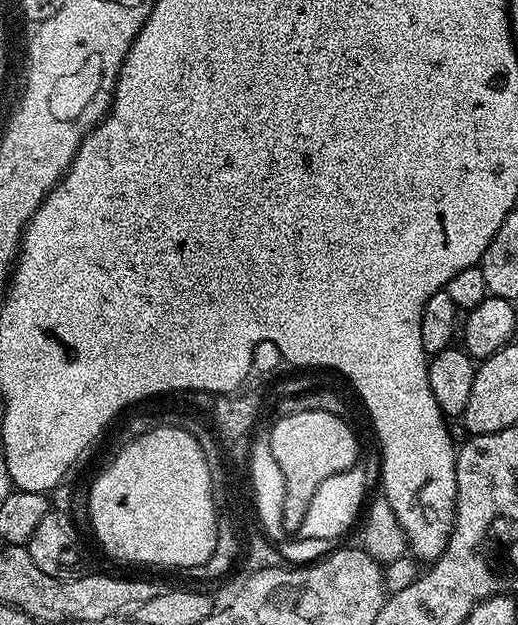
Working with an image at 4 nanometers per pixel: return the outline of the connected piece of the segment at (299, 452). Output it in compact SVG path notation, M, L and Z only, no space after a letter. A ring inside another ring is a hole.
M299 415L296 419L281 421L279 427L273 428L273 450L277 453L284 478L284 508L281 509L281 525L287 533L296 533L301 529L301 521L305 521L309 501L313 501L313 493L317 493L321 481L325 477L333 477L338 467L344 467L345 461L350 461L353 454L353 440L335 419L324 415Z

